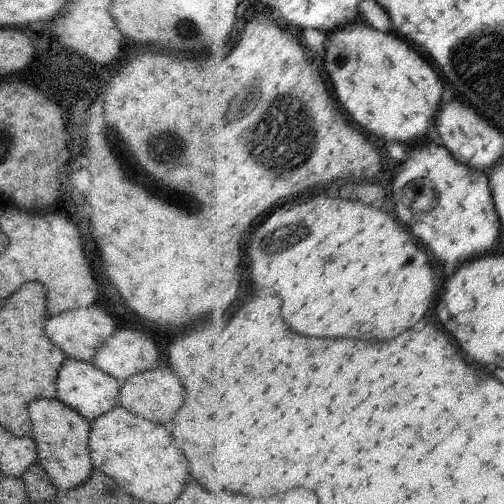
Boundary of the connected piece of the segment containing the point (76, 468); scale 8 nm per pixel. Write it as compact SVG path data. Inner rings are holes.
M35 400L28 407L33 424L30 436L37 446L37 462L44 468L59 494L78 489L92 474L93 460L88 439L91 423L61 400Z

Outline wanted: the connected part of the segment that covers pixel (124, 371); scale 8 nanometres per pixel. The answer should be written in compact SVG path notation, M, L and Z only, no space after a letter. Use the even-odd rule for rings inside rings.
M116 328L114 334L102 344L93 365L119 380L146 372L163 362L156 344L136 330Z

